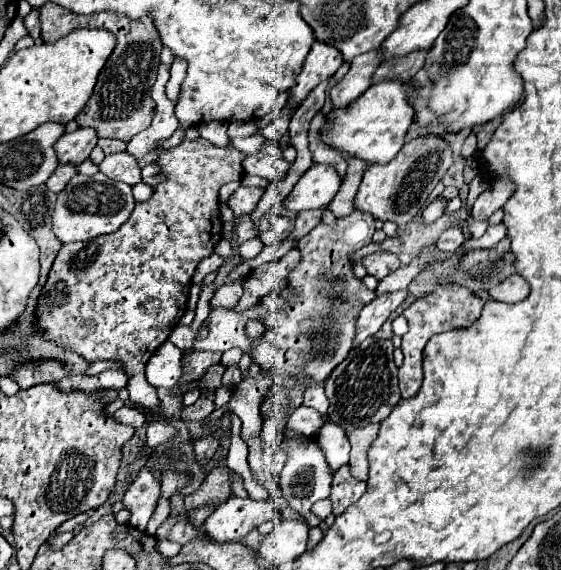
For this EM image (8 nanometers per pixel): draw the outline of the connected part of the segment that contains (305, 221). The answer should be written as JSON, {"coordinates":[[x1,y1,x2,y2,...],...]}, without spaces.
{"coordinates":[[309,210,309,212,299,212,297,218,295,218,295,226,293,230,289,232,289,240,299,240,301,236,305,236,313,226,319,224,321,220,321,212,323,210]]}

